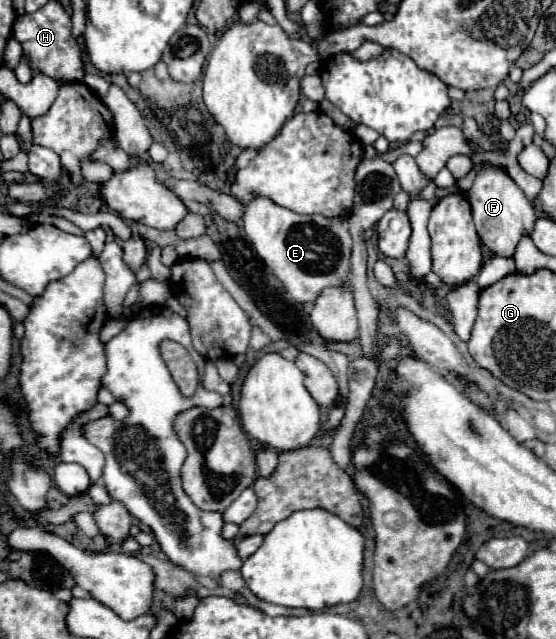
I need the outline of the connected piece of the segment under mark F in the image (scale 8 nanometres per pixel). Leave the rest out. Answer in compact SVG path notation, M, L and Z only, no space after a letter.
M485 166L479 168L469 192L471 192L469 202L473 210L473 222L481 242L491 250L491 254L513 258L519 240L533 232L533 222L537 220L529 198L525 198L523 190L503 170Z

